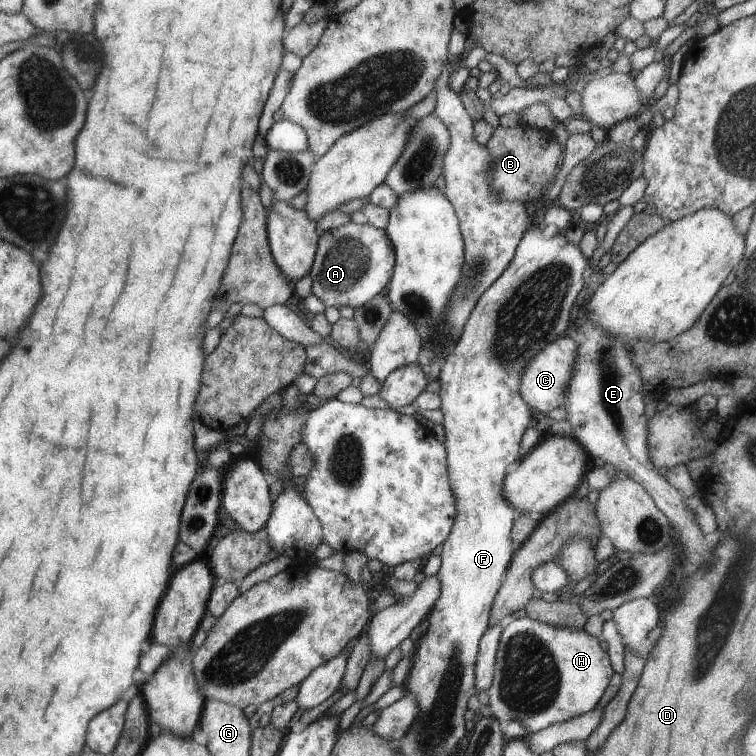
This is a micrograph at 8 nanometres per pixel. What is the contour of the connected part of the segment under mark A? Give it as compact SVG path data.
M348 221L340 228L320 234L316 258L309 270L312 277L311 292L322 300L326 308L364 307L389 286L395 266L393 241L389 239L384 229Z

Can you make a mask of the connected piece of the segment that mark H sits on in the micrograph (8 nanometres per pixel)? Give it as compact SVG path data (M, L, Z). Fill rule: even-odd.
M530 617L508 620L499 636L493 684L489 688L489 705L493 715L503 724L517 720L526 727L527 735L552 727L596 708L612 676L612 664L598 640L584 629L551 625Z

